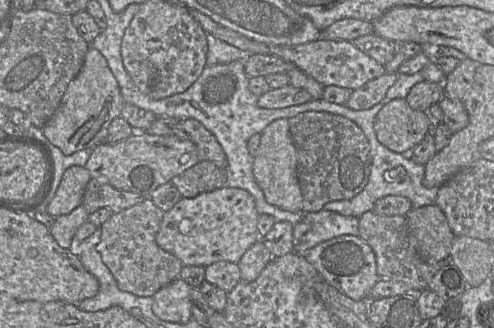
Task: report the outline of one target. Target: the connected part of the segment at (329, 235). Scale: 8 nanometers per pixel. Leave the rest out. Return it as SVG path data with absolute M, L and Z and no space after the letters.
M322 209L319 212L301 213L312 226L310 237L304 243L294 246L293 251L306 254L318 244L342 235L359 236L359 218L344 216Z

